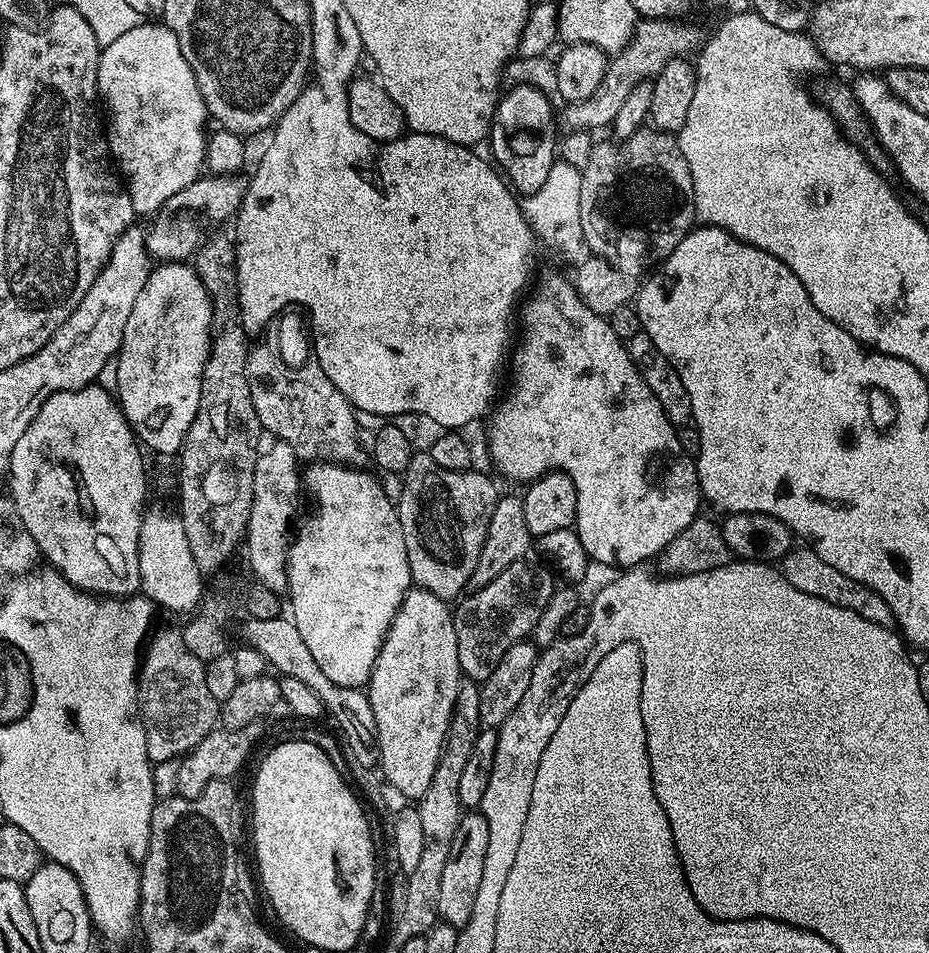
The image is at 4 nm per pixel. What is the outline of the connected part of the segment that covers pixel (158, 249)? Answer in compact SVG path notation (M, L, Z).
M204 174L200 179L190 182L186 190L178 190L178 194L174 194L174 198L161 205L159 212L151 217L152 225L147 225L146 243L149 257L156 262L191 261L204 244L206 233L223 225L220 224L223 220L231 221L239 212L240 203L244 200L245 187L245 177L240 174L235 176Z

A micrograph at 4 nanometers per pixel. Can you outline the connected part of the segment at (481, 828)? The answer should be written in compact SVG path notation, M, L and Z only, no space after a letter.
M478 810L463 813L458 822L458 831L450 845L446 866L443 867L438 889L437 917L443 923L457 930L470 922L470 914L474 911L474 897L478 894L478 885L482 882L482 869L486 863L486 849L490 843L490 829L486 826L486 818Z

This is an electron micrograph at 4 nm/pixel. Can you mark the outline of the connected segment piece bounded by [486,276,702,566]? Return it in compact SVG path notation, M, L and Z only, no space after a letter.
M548 276L536 289L531 289L530 295L527 297L526 303L522 308L522 316L524 312L524 341L520 345L515 345L514 351L510 356L510 368L512 364L512 385L508 388L508 393L501 395L499 399L495 401L494 407L491 409L490 415L487 417L486 423L488 423L488 452L492 455L492 460L496 463L496 468L504 476L509 476L512 480L524 480L523 482L531 482L537 480L539 476L545 476L548 472L564 472L574 482L574 490L578 490L578 510L576 511L576 523L574 529L578 538L582 542L582 546L585 547L585 552L588 555L589 561L595 562L596 560L600 564L624 564L620 566L640 566L651 558L659 557L660 551L667 546L668 543L674 539L678 534L682 534L682 530L686 530L686 526L690 526L690 522L694 522L698 513L701 511L700 504L702 505L702 497L700 495L700 483L698 482L698 474L696 473L696 462L693 457L687 456L682 450L682 442L678 442L676 437L676 428L668 421L666 414L662 414L662 406L658 406L658 398L654 398L654 394L650 394L650 386L646 386L646 382L642 378L642 374L638 374L638 370L634 366L634 362L630 358L628 353L628 346L625 341L618 338L618 334L614 334L614 330L609 326L607 319L603 316L594 314L594 310L590 310L590 306L586 306L586 302L582 302L582 298L576 292L575 283L571 279L568 280L564 276Z

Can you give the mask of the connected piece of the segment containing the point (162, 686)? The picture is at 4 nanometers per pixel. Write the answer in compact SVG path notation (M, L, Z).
M179 629L164 630L156 638L154 636L145 651L137 679L137 703L146 734L147 756L153 763L152 777L157 797L163 798L176 792L179 759L195 749L219 723L221 703L207 689L204 665L202 660L195 658L187 649L183 633Z

